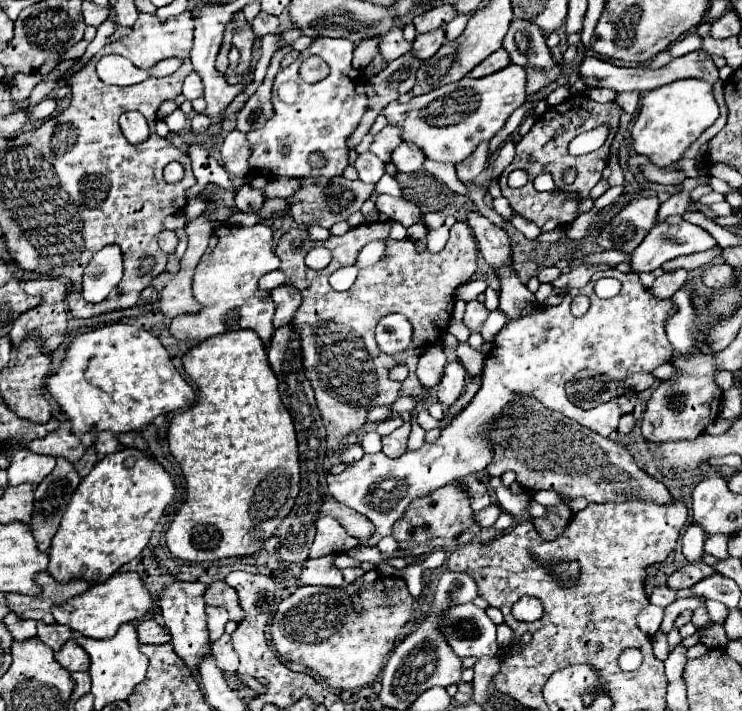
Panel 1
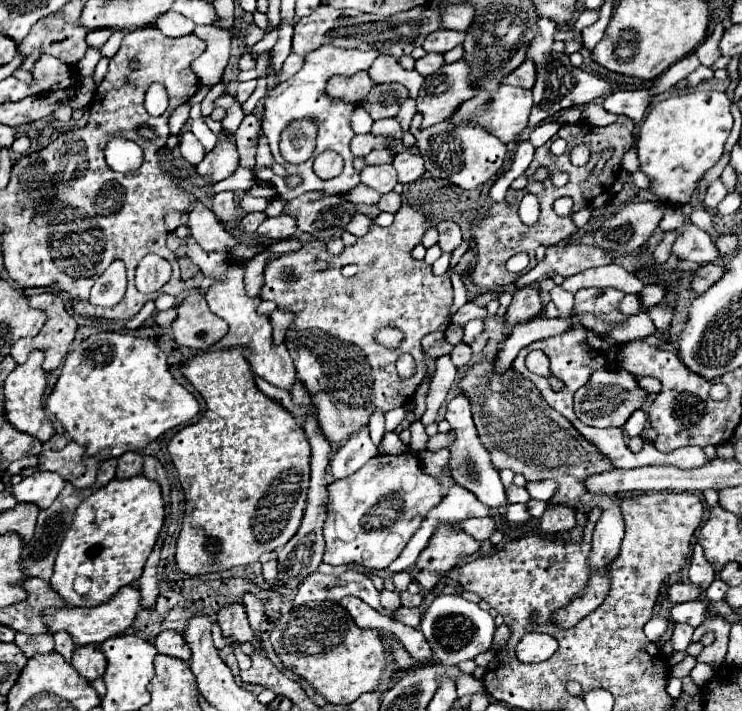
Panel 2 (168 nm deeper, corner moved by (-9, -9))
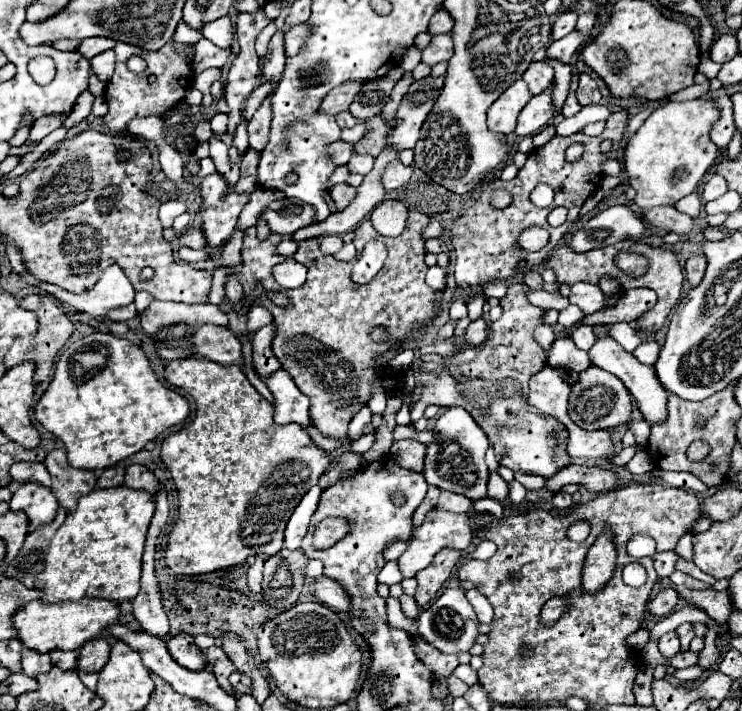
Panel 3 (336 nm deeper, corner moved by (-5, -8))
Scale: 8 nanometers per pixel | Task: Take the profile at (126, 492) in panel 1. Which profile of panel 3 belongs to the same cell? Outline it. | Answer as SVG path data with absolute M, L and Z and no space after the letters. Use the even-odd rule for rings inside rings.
M121 486L93 490L89 496L83 496L47 548L45 570L35 580L35 588L45 594L43 602L63 604L81 598L133 600L139 592L143 542L153 512L153 496L145 490Z

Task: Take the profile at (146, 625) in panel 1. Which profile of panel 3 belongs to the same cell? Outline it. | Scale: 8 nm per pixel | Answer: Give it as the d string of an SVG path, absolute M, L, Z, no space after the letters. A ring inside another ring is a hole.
M171 636L167 640L169 654L173 656L175 662L179 662L183 668L189 670L203 670L205 668L205 656L203 652L195 646L193 636Z

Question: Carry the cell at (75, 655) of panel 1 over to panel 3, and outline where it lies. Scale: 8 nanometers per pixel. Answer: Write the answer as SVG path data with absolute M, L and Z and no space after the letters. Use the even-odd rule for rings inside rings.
M97 638L97 640L89 640L81 650L79 650L79 658L77 658L77 668L83 672L101 672L101 668L107 664L109 660L109 650L111 644L105 638Z

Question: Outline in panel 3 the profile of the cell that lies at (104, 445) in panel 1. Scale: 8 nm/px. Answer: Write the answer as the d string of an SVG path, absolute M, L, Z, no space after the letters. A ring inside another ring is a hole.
M131 464L125 472L125 484L131 488L141 488L147 490L149 494L155 494L159 490L159 482L153 476L151 470L147 470L147 466L141 464Z

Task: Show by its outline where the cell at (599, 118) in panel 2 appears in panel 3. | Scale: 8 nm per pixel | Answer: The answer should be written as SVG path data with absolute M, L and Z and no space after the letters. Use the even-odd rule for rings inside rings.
M572 74L569 94L565 101L564 106L560 111L565 116L565 118L574 116L582 108L582 106L578 103L576 99L576 90L578 88L578 81L579 81L578 75Z

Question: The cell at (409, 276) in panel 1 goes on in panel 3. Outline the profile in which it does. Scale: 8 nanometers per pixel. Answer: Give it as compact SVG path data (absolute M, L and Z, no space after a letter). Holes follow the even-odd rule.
M411 212L405 230L397 238L381 236L375 232L369 220L363 220L359 224L359 230L367 232L369 240L381 240L389 250L383 268L369 284L355 284L349 278L349 272L345 268L341 270L339 262L333 260L333 256L327 256L319 250L317 238L301 242L293 254L293 260L307 266L307 280L297 290L281 288L271 276L271 268L277 262L283 262L283 256L269 252L273 250L273 242L261 242L257 238L255 226L247 228L245 232L241 250L245 264L243 268L237 268L235 274L243 284L245 294L249 294L253 282L263 282L267 290L291 296L289 306L277 306L267 298L255 300L255 304L263 304L273 314L273 324L277 326L273 352L279 358L281 366L293 376L297 388L309 396L311 422L323 436L347 438L347 424L367 404L373 386L379 384L391 392L401 380L387 368L381 368L379 372L377 360L383 356L383 350L369 342L369 330L377 324L383 324L389 328L391 336L401 336L403 342L413 332L419 332L425 324L429 324L435 316L437 294L425 284L425 238L421 236L429 220L431 218L427 214Z

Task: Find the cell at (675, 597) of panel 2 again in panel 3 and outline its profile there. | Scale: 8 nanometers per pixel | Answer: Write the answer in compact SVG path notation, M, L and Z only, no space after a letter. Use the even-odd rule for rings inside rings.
M665 588L661 590L649 604L649 610L653 616L665 616L665 614L671 614L675 608L677 608L677 590L675 588Z

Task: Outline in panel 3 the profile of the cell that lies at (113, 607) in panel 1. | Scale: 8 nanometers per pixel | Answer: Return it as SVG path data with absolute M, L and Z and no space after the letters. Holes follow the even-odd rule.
M89 598L79 602L65 602L65 604L45 604L41 600L33 600L25 604L19 612L13 616L13 624L17 628L17 638L37 652L51 652L55 648L59 650L77 650L87 640L99 638L101 632L117 622L121 614L121 608L117 602L101 600L101 598Z

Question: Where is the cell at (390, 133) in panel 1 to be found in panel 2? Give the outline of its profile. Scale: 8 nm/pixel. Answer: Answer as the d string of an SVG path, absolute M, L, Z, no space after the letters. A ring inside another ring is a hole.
M387 149L371 151L369 155L365 155L365 165L383 165L383 163L391 163L391 155Z

